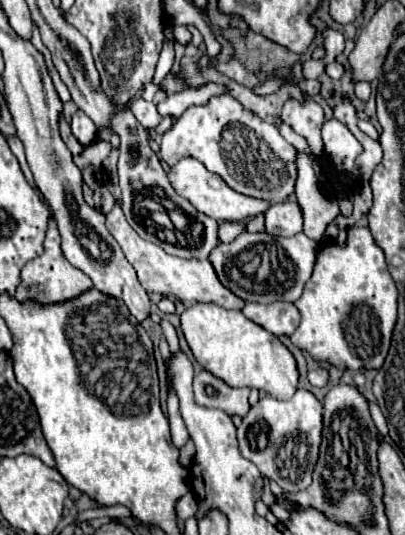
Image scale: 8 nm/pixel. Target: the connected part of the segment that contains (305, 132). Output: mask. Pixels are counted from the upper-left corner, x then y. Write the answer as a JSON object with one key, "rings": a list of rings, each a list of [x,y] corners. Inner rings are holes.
{"rings":[[[289,97],[283,103],[281,119],[289,123],[301,137],[307,139],[309,149],[317,155],[323,157],[323,141],[321,141],[321,125],[323,125],[323,107],[313,101],[313,99],[303,99],[297,101]]]}

